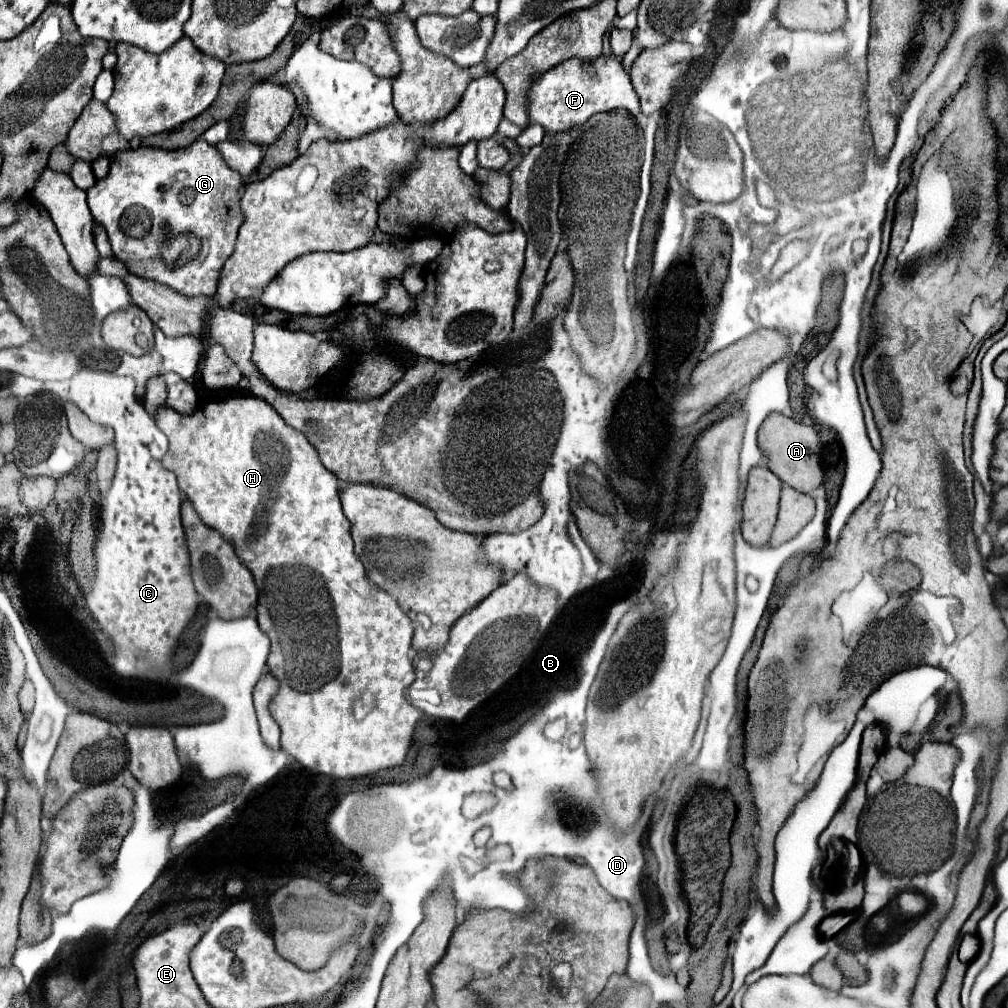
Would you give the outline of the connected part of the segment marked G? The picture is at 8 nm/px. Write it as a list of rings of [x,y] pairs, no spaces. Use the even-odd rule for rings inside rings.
[[[197,139],[189,147],[183,149],[157,149],[157,147],[139,147],[137,151],[125,149],[113,155],[107,177],[99,179],[89,191],[87,191],[87,203],[91,209],[91,215],[97,225],[105,227],[109,241],[113,245],[113,255],[125,263],[129,271],[135,275],[141,275],[143,279],[163,283],[187,297],[193,295],[215,295],[217,283],[219,283],[219,271],[223,263],[233,255],[235,241],[237,241],[237,229],[243,221],[241,215],[241,195],[243,195],[243,181],[237,171],[227,167],[217,147],[209,145],[203,139]],[[127,231],[145,231],[143,235],[129,235]],[[197,231],[201,239],[201,253],[193,257],[191,261],[185,261],[185,265],[169,265],[163,255],[161,247],[165,239],[173,239],[181,233]]]

